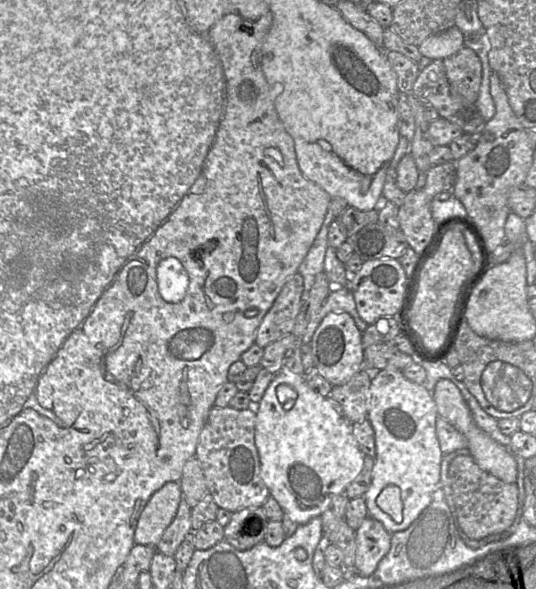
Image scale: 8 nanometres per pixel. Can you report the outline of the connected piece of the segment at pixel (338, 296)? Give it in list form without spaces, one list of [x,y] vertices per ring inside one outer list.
[[[332,287],[319,311],[309,321],[302,337],[302,343],[310,344],[320,322],[332,311],[344,311],[351,315],[361,332],[364,332],[368,326],[358,315],[353,293],[349,287]]]

